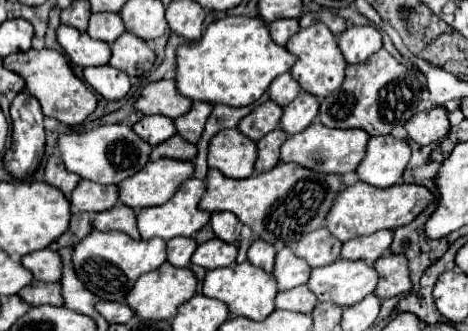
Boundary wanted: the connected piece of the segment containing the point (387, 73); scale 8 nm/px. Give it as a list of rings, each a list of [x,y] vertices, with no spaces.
[[[385,49],[373,53],[365,63],[347,65],[343,85],[329,93],[319,105],[319,119],[325,127],[363,129],[371,137],[389,135],[395,127],[405,125],[415,111],[421,83],[413,71],[405,69]]]

